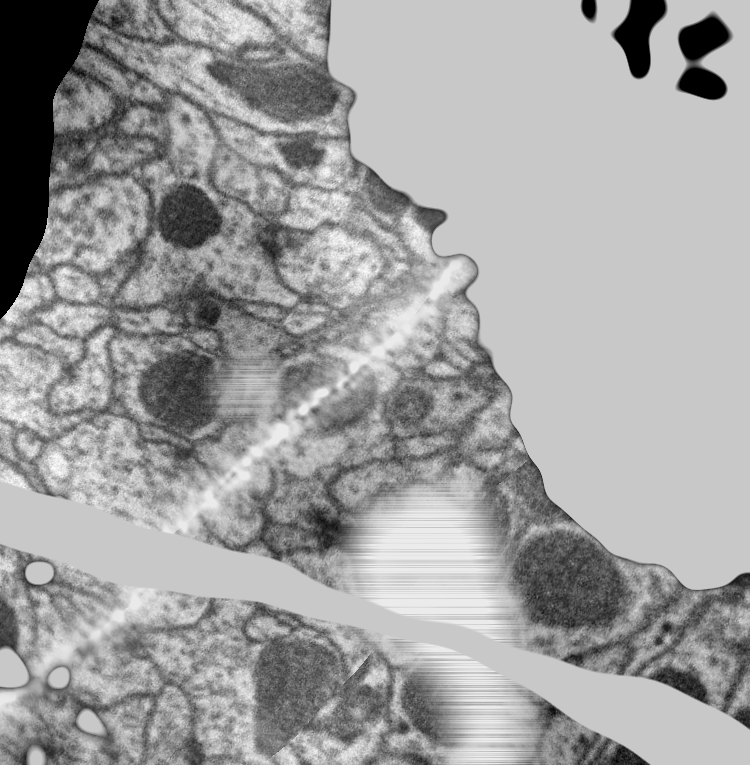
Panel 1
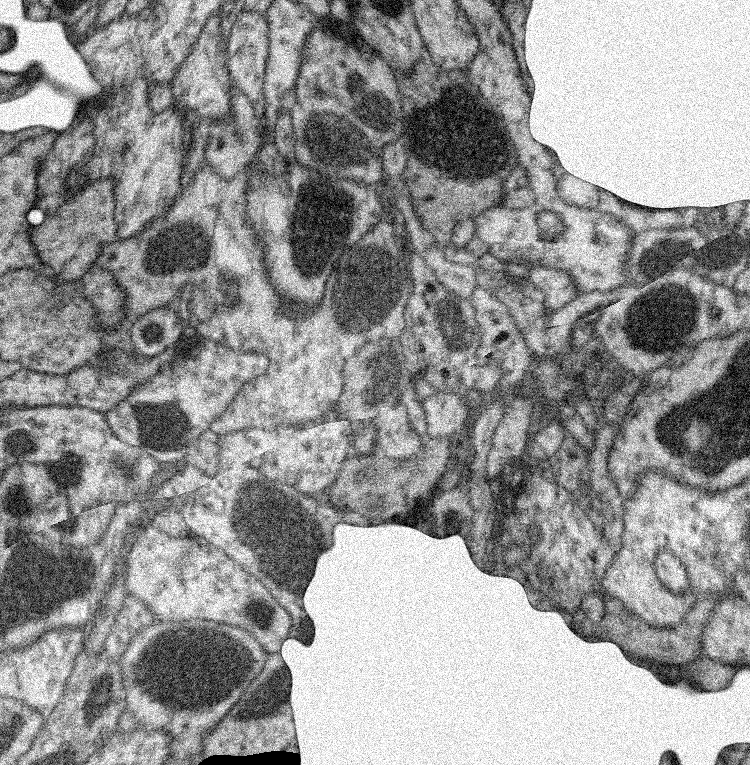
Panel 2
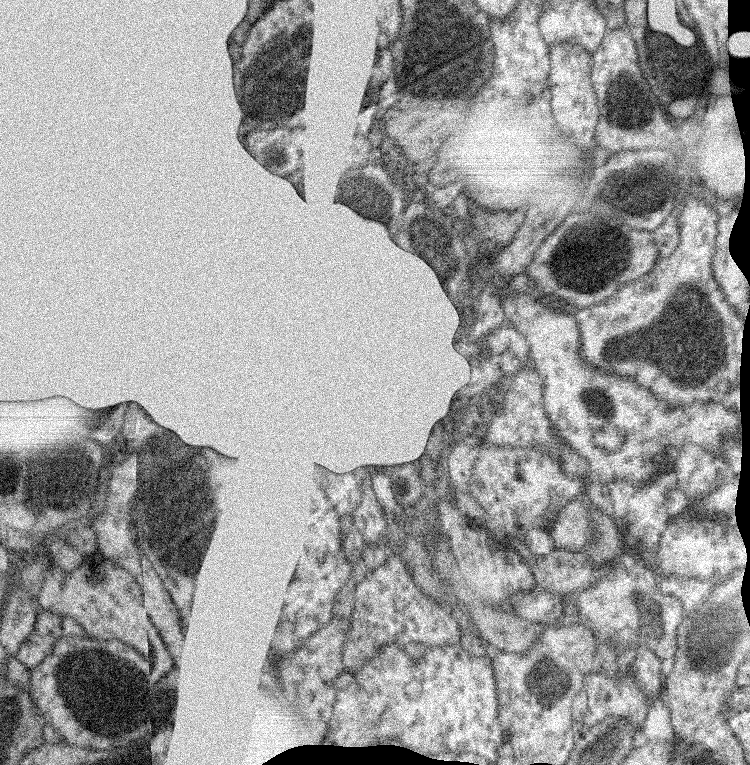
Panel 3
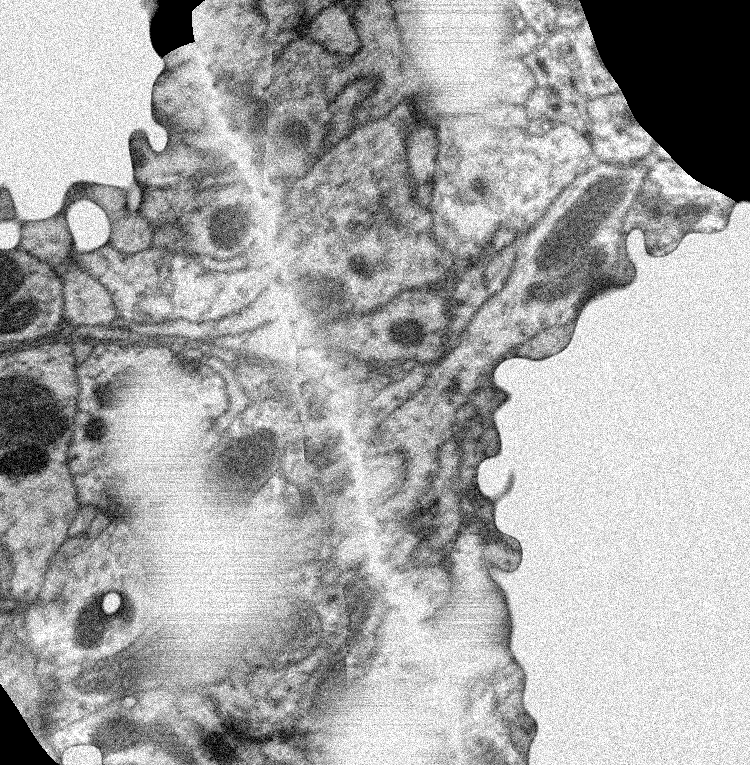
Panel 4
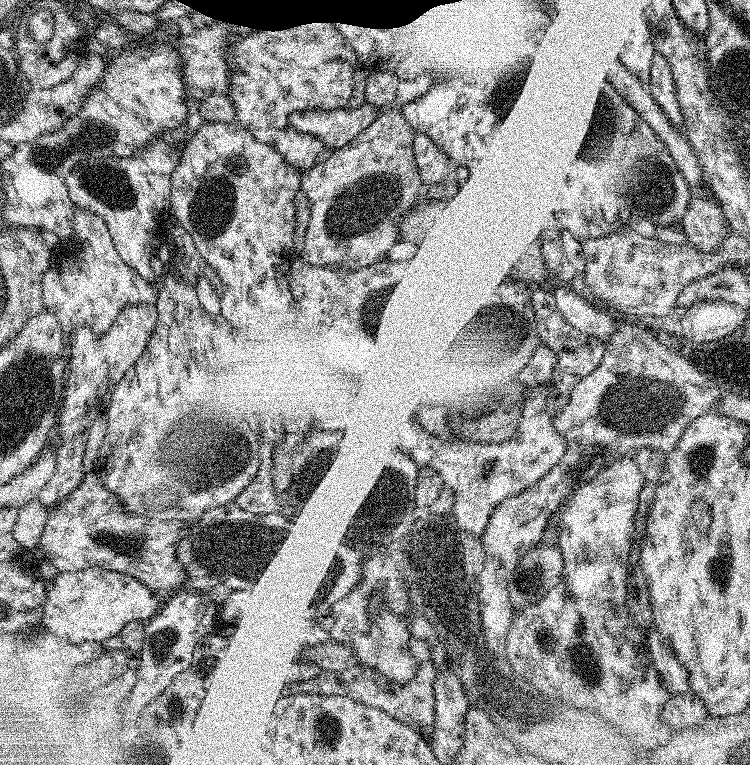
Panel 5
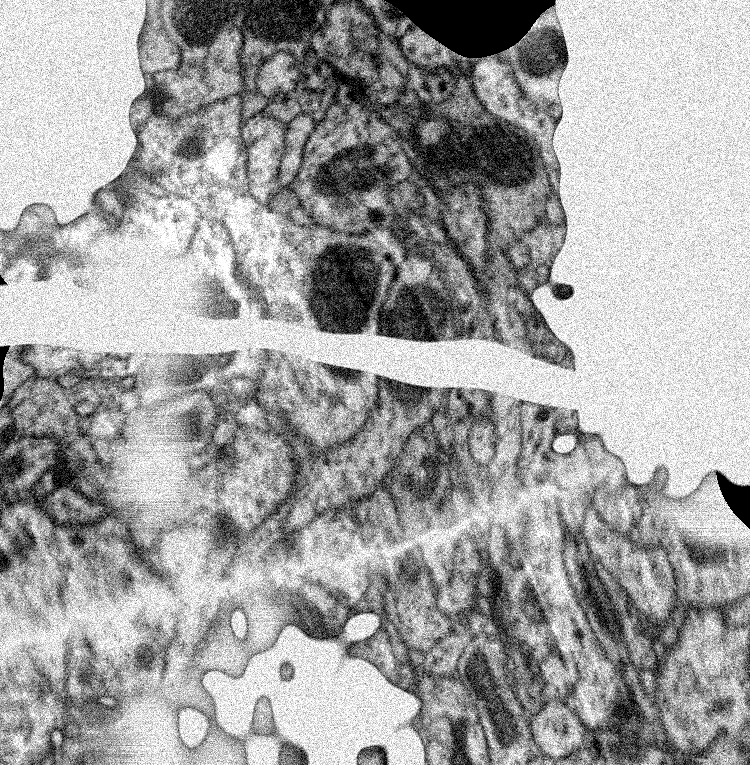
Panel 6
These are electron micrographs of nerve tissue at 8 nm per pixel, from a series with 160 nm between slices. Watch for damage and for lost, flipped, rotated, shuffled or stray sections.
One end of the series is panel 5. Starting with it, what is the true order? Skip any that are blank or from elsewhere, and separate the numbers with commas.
5, 1, 3, 2, 6, 4

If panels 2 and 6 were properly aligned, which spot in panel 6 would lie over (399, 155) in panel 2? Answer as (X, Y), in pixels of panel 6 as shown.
(419, 193)

